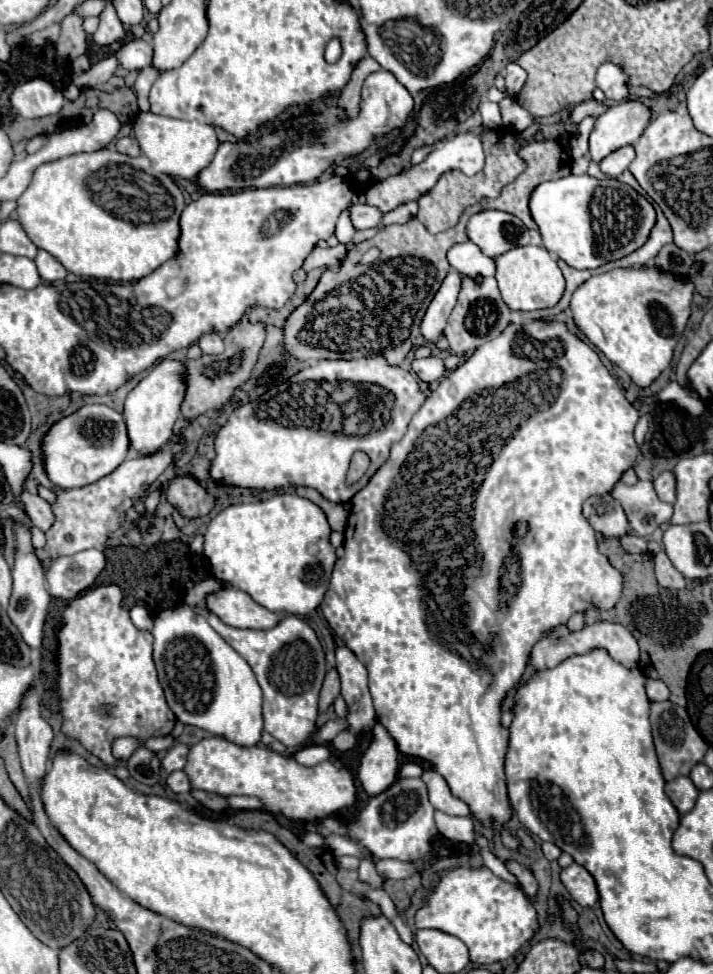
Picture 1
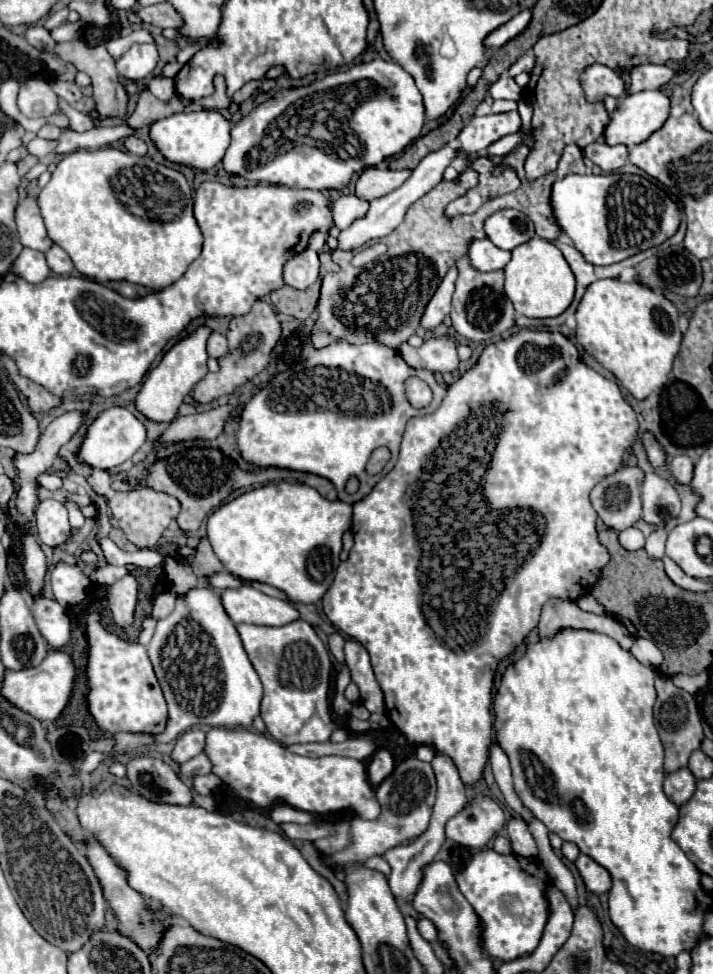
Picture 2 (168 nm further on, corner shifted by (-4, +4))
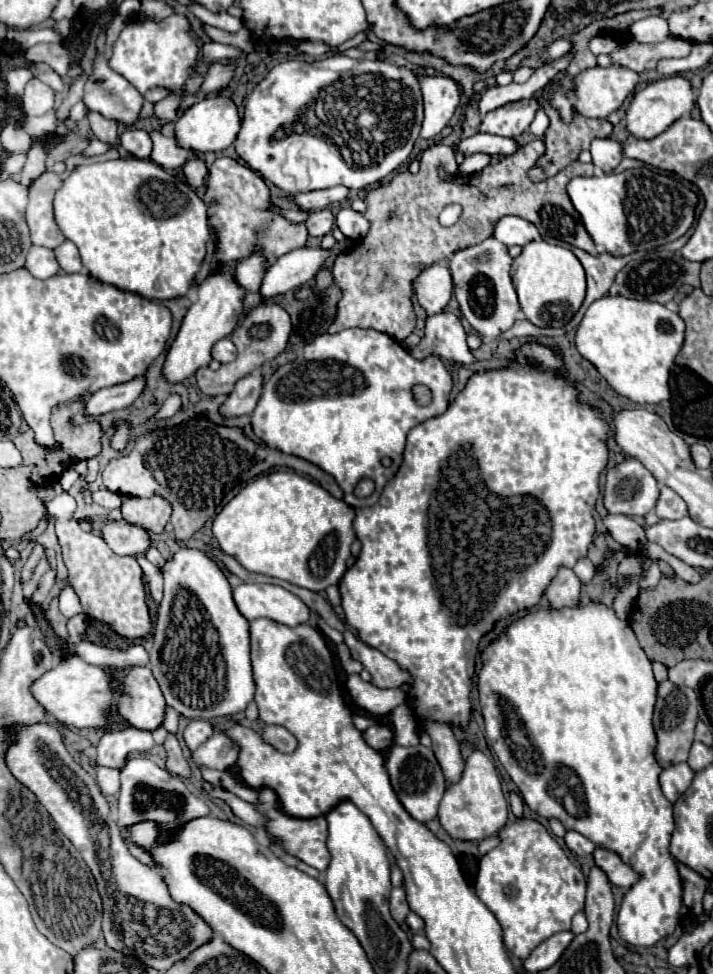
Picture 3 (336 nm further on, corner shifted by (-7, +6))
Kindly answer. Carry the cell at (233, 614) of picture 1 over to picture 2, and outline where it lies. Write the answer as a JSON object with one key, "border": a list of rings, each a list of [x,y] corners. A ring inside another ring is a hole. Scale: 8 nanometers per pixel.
{"border":[[[255,587],[225,589],[221,599],[227,615],[235,623],[287,625],[299,619],[299,611],[291,603],[265,595]]]}

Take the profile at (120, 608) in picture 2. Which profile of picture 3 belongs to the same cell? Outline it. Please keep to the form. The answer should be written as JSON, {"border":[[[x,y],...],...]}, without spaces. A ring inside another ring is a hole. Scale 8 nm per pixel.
{"border":[[[62,493],[56,499],[52,499],[46,505],[46,509],[54,523],[58,543],[62,547],[62,557],[68,567],[70,585],[78,593],[84,613],[98,621],[108,623],[118,635],[126,639],[148,635],[152,623],[150,623],[150,615],[146,607],[142,569],[136,563],[136,559],[116,555],[102,537],[98,537],[96,533],[82,531],[78,527],[78,521],[74,519],[76,501],[68,493]]]}

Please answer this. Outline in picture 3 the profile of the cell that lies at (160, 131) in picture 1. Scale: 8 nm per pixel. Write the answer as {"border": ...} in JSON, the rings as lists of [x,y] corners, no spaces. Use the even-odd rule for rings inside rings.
{"border":[[[214,97],[214,99],[204,99],[186,109],[186,113],[178,119],[174,127],[174,139],[176,145],[186,151],[220,153],[234,143],[238,131],[240,131],[240,115],[234,101],[230,97]]]}

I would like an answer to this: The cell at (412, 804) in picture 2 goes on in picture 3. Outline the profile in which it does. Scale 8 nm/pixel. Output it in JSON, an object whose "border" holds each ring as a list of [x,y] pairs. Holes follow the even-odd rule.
{"border":[[[396,745],[390,751],[390,757],[386,761],[386,769],[390,775],[390,783],[400,799],[400,803],[408,811],[408,815],[420,823],[432,821],[438,815],[438,805],[440,805],[440,799],[446,791],[444,775],[442,775],[442,769],[440,769],[432,749],[428,749],[424,745],[416,745],[416,747]]]}

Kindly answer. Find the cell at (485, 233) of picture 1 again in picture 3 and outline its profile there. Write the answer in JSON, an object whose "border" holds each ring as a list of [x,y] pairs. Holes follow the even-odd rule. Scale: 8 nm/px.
{"border":[[[502,217],[498,223],[496,223],[496,229],[494,229],[494,237],[500,239],[500,243],[504,245],[526,245],[530,241],[536,241],[536,239],[542,239],[540,233],[536,235],[536,227],[522,219],[522,217]]]}

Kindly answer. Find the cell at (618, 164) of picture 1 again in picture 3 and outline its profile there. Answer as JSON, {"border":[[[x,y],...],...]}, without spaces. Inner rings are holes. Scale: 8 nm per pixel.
{"border":[[[594,139],[590,153],[592,153],[592,163],[604,173],[612,173],[624,157],[622,145],[614,139]]]}

